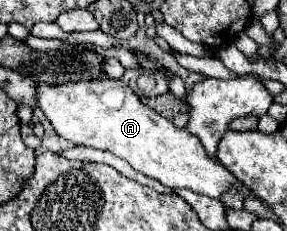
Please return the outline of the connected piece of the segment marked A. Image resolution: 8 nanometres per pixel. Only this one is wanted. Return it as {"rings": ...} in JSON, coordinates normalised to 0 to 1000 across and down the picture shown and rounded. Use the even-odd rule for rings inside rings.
{"rings":[[[376,342],[376,351],[272,351],[272,359],[223,359],[223,368],[132,359],[132,463],[167,506],[167,524],[181,532],[181,550],[195,558],[195,576],[216,602],[230,602],[258,628],[300,628],[300,636],[383,654],[404,680],[439,688],[474,740],[502,749],[509,766],[551,775],[578,810],[606,810],[606,818],[634,810],[634,818],[662,818],[683,835],[711,835],[746,861],[767,861],[787,827],[808,827],[808,818],[829,827],[829,844],[843,861],[878,844],[871,818],[850,810],[774,706],[760,706],[753,688],[739,688],[718,662],[697,602],[683,602],[676,584],[655,584],[641,558],[606,550],[578,506],[564,506],[544,481],[530,481],[523,463],[495,455],[481,411],[425,351],[390,351],[390,342]]]}

